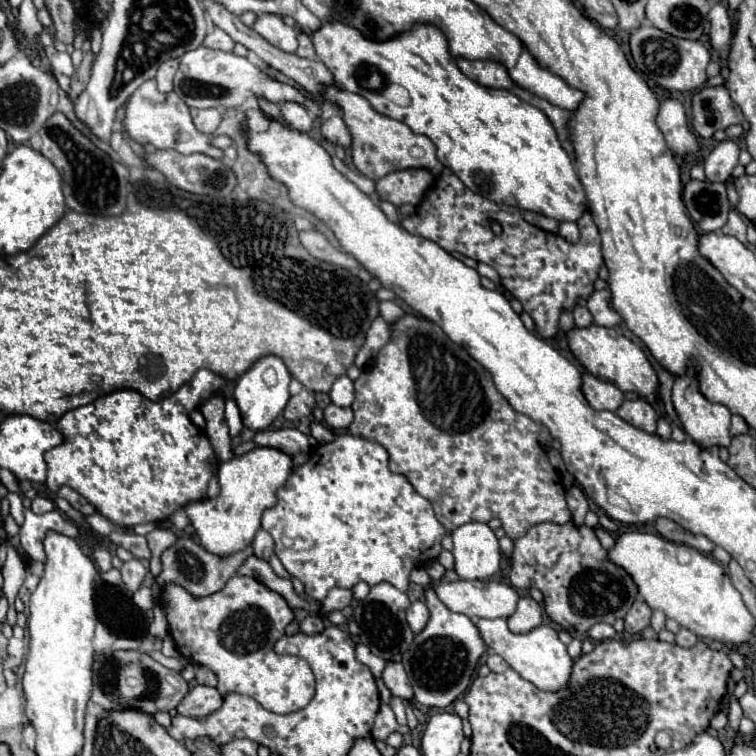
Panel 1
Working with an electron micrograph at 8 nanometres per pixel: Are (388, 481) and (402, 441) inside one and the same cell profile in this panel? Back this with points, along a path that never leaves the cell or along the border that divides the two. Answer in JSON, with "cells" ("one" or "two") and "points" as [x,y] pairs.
{"cells":"two","points":[[362,438],[367,438],[381,444],[389,454],[390,470],[396,474],[406,476],[412,483],[412,486],[414,486],[415,491],[425,497]]}

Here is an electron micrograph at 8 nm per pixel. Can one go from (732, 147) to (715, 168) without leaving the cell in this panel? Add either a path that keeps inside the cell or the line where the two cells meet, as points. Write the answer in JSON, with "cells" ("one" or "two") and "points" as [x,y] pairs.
{"cells":"one","points":[[711,165]]}

